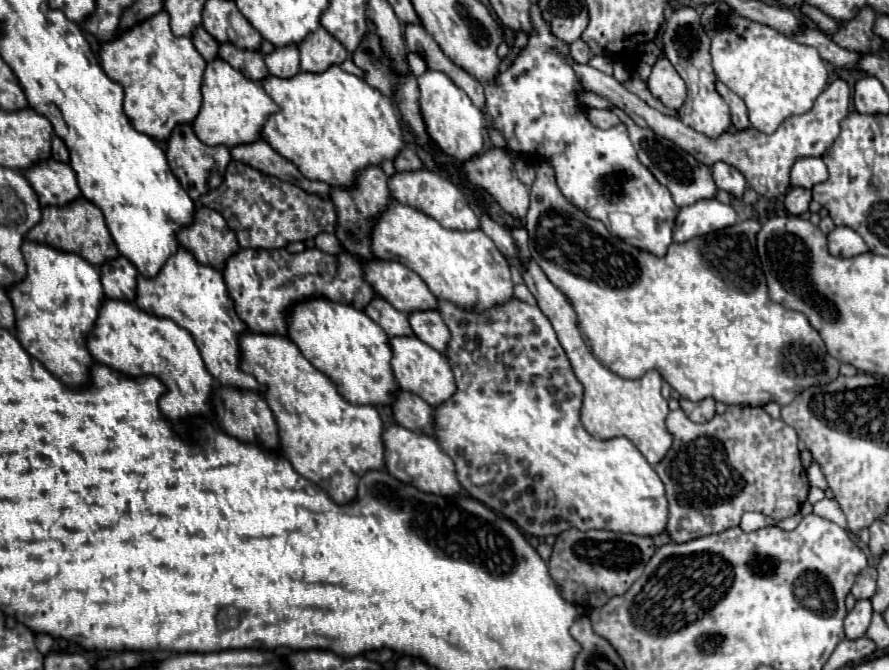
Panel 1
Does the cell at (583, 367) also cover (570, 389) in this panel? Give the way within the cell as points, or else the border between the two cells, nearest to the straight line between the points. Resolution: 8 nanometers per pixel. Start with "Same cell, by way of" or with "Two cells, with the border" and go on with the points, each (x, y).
Two cells, with the border (552, 323), (560, 344), (568, 355), (574, 374), (583, 386), (583, 404), (580, 412), (582, 424), (586, 432), (596, 438)

